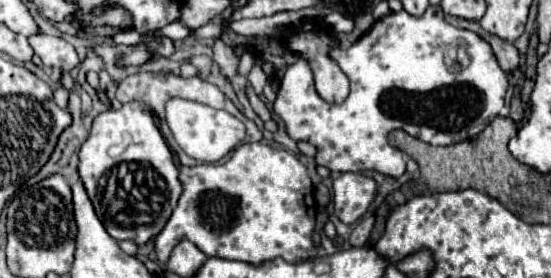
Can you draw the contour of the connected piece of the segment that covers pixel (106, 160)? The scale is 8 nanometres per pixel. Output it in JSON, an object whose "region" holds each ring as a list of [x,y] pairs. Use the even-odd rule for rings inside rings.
{"region":[[[139,100],[127,102],[119,110],[109,108],[93,120],[89,138],[79,152],[79,176],[99,220],[115,240],[145,244],[149,238],[155,238],[181,196],[181,182],[177,178],[179,172],[173,154],[155,126],[149,106]],[[125,136],[131,140],[129,150],[119,158],[111,158],[109,148],[121,144]]]}

